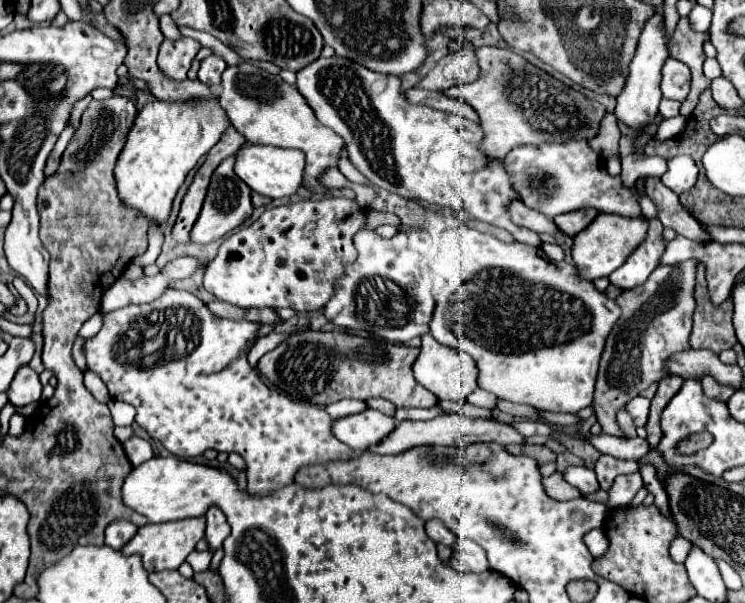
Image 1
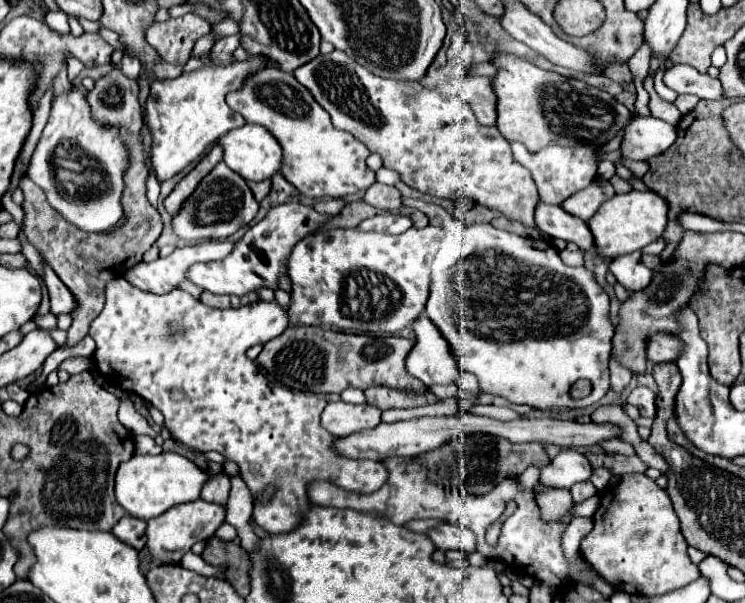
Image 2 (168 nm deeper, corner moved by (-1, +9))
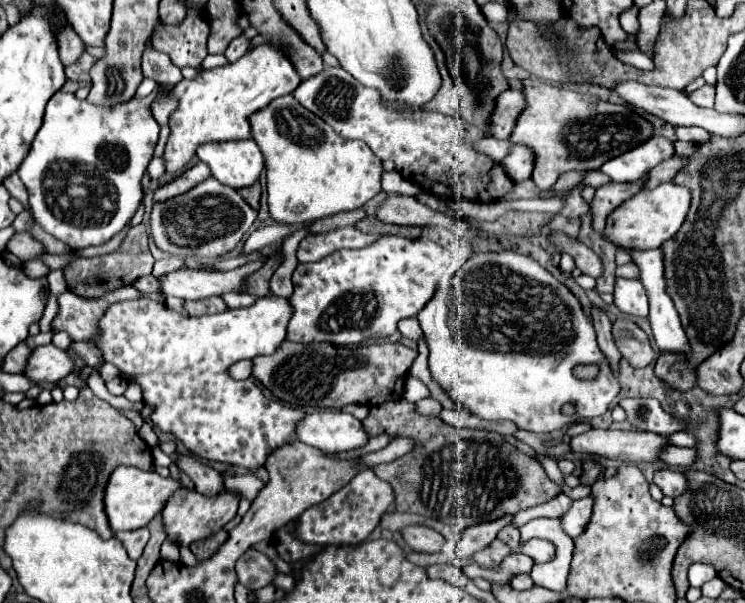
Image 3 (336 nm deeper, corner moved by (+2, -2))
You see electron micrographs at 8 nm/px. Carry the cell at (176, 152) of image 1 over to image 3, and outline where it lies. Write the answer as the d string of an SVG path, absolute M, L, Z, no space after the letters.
M265 43L257 45L235 63L207 71L203 69L195 79L179 81L173 87L173 95L177 95L179 105L177 111L173 111L169 117L171 135L163 153L165 171L177 173L185 169L201 143L249 139L251 127L247 117L265 107L275 97L293 93L299 83L301 77L295 73L293 65Z

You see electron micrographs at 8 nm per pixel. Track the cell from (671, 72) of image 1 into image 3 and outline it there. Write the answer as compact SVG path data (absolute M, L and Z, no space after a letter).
M705 85L693 93L687 93L687 97L701 107L713 107L713 99L715 99L715 87L713 85Z

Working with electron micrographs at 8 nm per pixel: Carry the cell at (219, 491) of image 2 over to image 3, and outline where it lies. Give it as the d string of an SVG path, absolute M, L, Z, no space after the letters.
M181 457L177 461L177 465L193 479L197 493L201 493L205 497L215 497L225 489L221 473L209 465L203 465L195 457Z

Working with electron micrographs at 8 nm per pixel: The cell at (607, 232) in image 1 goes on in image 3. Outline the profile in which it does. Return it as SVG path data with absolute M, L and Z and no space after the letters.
M661 183L653 191L643 189L635 193L631 199L621 203L607 219L603 239L617 249L625 251L647 251L647 249L657 249L661 247L667 239L671 239L679 227L685 221L687 209L689 209L691 193L687 187L675 185L675 183Z

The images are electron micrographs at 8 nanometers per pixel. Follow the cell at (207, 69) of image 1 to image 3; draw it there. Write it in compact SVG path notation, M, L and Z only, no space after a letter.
M235 37L235 39L229 43L229 47L227 47L227 51L225 51L225 57L227 57L229 61L237 61L239 57L243 57L243 55L247 53L247 49L249 49L249 39L245 39L245 37Z

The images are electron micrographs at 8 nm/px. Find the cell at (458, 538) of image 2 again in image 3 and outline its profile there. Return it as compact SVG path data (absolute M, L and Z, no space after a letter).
M413 525L403 529L405 543L417 553L441 553L445 549L445 537L429 527Z

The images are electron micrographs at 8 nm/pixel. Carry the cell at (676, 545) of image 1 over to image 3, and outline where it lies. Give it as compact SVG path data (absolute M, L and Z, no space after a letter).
M693 563L689 567L689 583L691 587L701 587L705 581L717 577L715 569L711 565L705 565L705 563Z

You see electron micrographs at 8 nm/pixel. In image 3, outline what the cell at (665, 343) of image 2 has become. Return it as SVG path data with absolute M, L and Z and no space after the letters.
M617 319L613 323L613 339L621 355L633 367L647 367L655 359L647 333L629 319Z

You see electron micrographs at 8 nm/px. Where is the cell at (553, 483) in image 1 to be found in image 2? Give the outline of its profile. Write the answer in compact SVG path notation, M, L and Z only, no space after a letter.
M560 490L560 492L540 492L538 496L538 506L540 506L540 518L544 522L556 522L560 520L570 506L574 504L572 496L568 490Z

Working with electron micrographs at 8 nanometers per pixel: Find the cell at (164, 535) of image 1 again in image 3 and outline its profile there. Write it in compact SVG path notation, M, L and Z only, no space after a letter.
M195 489L177 491L163 509L163 531L169 541L189 547L197 539L207 539L209 535L215 535L217 531L221 531L225 527L225 523L237 515L237 503L239 503L239 499L227 491L223 491L217 497L199 495Z

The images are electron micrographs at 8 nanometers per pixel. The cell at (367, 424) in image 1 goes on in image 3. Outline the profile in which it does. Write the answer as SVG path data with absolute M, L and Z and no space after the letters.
M321 409L307 415L297 425L297 439L311 447L329 453L353 451L369 441L369 435L359 419L349 413Z

